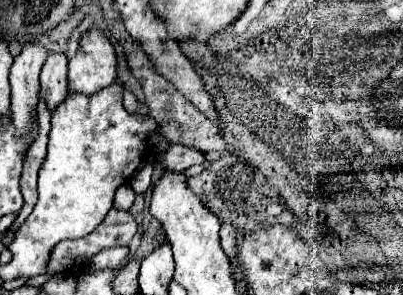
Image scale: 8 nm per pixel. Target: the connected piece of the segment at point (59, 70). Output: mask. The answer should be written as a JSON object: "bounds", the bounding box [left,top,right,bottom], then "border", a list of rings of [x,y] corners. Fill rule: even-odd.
{"bounds":[41,53,67,111],"border":[[[51,53],[41,69],[41,93],[53,111],[67,95],[67,55]]]}

